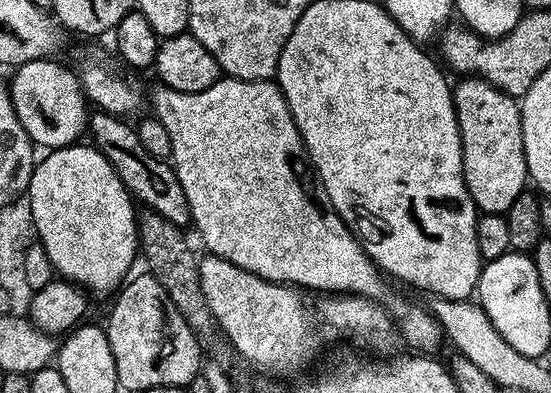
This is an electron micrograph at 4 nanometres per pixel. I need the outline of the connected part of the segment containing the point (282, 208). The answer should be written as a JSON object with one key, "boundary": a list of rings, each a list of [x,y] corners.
{"boundary":[[[221,78],[201,92],[179,92],[156,86],[152,92],[152,108],[156,111],[153,112],[155,119],[160,120],[172,135],[170,164],[176,169],[176,177],[188,199],[191,223],[196,223],[211,255],[270,281],[299,286],[304,290],[317,288],[316,292],[320,294],[351,294],[386,302],[387,311],[400,319],[404,336],[413,344],[413,349],[421,350],[433,343],[436,335],[441,335],[442,329],[431,315],[425,314],[421,320],[416,320],[411,302],[392,296],[385,273],[368,257],[368,251],[342,217],[330,206],[320,209],[316,205],[304,177],[310,172],[304,139],[300,137],[279,83]]]}

